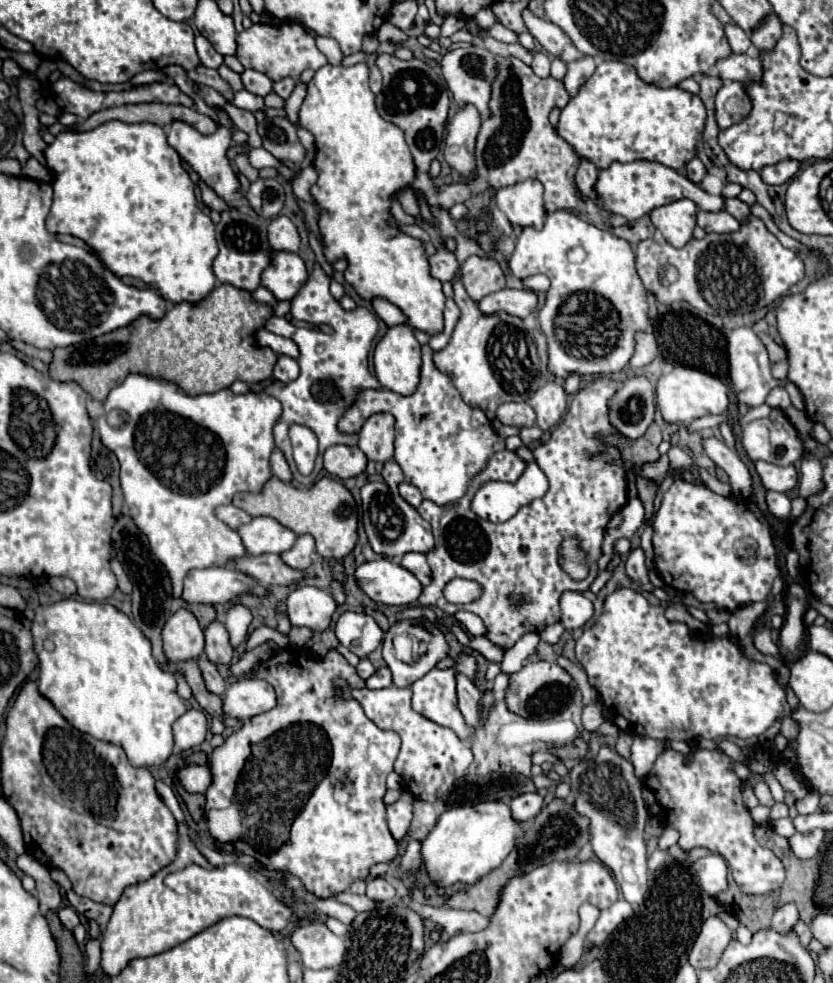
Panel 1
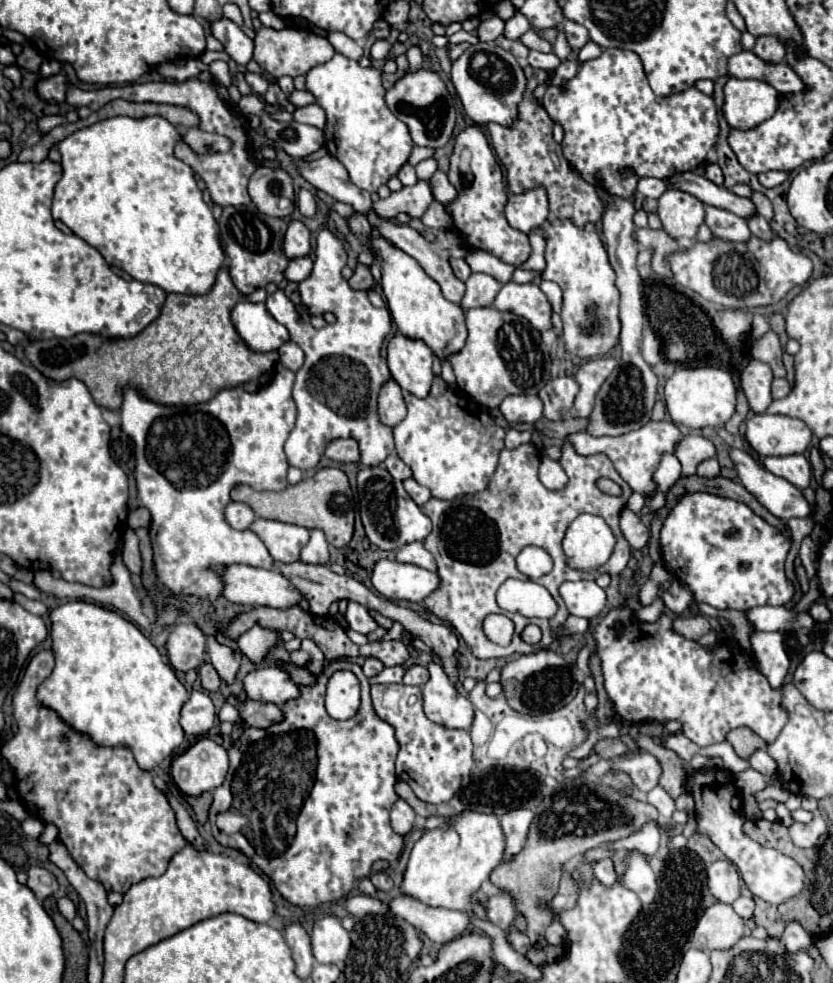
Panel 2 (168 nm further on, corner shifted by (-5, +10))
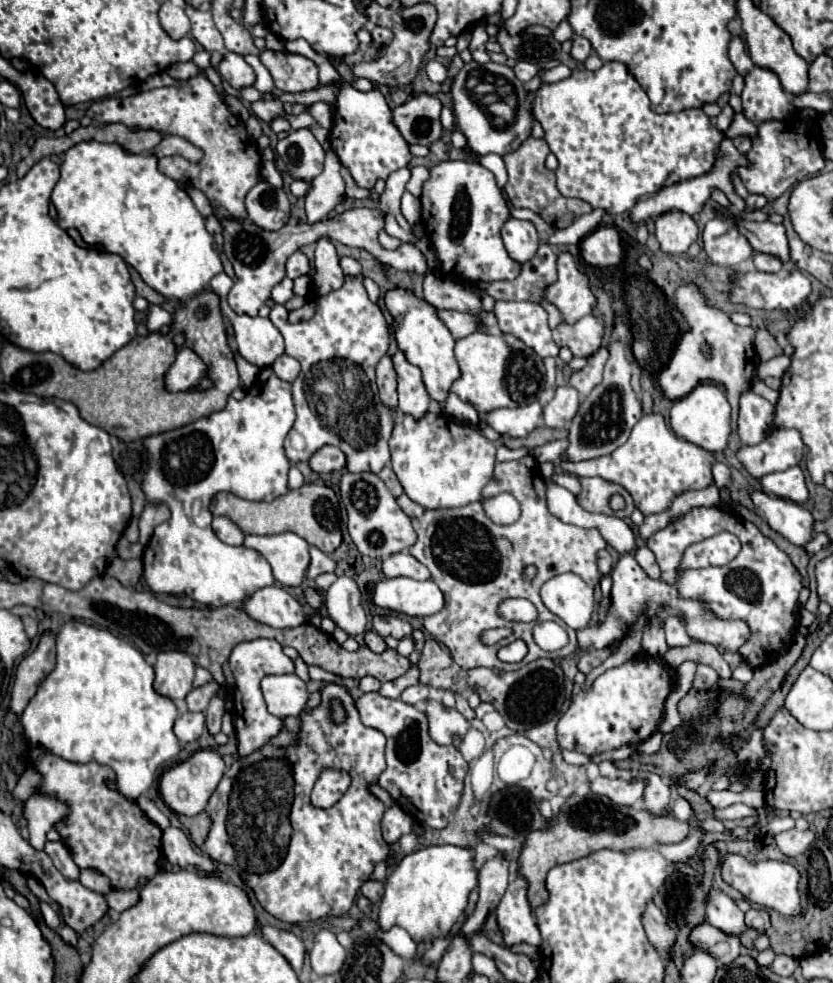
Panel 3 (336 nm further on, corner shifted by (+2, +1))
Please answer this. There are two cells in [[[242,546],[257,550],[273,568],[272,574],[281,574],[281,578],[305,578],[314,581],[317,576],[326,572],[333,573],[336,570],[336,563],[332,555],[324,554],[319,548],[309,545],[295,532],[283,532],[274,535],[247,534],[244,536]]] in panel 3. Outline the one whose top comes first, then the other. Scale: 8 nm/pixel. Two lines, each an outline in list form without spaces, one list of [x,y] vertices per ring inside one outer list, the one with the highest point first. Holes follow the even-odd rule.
[[[283,532],[274,535],[244,536],[243,545],[257,550],[273,568],[272,574],[281,574],[281,578],[305,578],[310,563],[310,545],[295,534]]]
[[[310,545],[310,563],[306,570],[305,577],[314,581],[317,576],[326,572],[333,573],[336,570],[336,563],[332,555],[324,554],[319,548]]]

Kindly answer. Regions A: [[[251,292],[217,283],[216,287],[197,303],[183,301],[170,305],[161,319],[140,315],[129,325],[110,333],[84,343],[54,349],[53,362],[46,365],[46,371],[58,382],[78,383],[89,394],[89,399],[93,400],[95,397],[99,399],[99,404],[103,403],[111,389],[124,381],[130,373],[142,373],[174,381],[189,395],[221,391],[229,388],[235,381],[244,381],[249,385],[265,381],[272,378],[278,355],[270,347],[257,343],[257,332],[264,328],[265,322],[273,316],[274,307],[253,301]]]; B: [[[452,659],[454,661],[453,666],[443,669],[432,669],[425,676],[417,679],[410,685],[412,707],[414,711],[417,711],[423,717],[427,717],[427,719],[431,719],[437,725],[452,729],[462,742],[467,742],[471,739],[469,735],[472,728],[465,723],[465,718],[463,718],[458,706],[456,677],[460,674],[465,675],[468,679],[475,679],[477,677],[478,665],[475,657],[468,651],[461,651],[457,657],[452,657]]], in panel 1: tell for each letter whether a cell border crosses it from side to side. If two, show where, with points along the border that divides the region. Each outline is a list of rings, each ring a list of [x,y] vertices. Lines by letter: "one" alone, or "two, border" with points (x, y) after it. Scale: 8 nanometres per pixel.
A: one
B: one

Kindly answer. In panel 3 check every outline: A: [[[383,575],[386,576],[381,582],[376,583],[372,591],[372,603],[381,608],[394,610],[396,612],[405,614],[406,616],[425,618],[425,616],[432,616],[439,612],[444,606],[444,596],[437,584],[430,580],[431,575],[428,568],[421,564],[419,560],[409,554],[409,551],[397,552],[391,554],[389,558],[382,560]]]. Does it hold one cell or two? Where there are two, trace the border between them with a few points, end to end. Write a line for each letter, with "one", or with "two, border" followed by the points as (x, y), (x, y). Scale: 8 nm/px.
A: two, border (386, 577), (406, 576), (420, 580), (429, 579)

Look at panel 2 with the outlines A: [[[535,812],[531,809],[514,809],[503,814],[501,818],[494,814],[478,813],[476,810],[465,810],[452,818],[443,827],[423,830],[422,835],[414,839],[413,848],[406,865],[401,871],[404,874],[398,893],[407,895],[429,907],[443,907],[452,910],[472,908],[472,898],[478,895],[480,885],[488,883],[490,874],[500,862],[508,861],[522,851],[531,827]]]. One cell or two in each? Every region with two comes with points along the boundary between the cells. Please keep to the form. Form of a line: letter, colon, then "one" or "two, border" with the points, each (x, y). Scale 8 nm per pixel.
A: two, border (499, 818), (501, 831), (504, 834), (503, 859)

